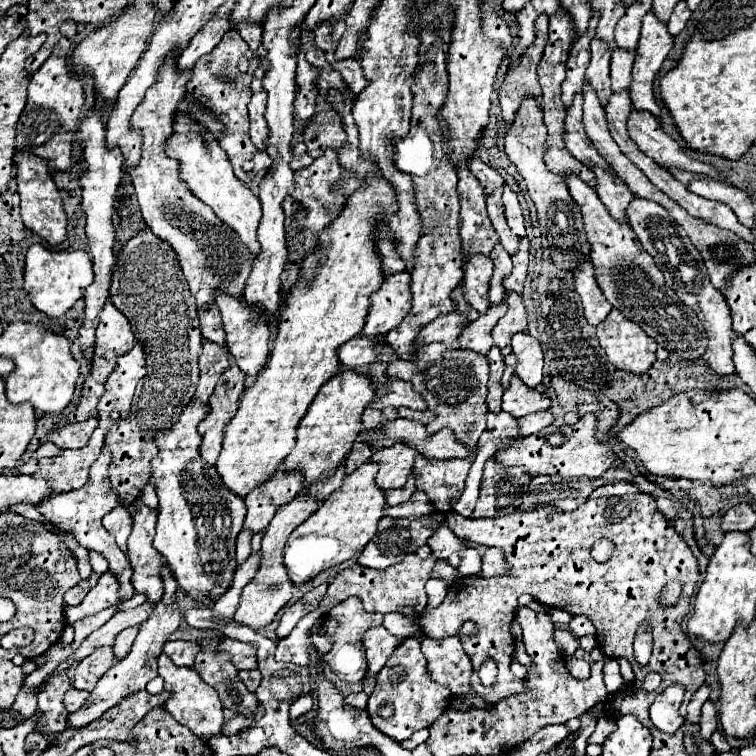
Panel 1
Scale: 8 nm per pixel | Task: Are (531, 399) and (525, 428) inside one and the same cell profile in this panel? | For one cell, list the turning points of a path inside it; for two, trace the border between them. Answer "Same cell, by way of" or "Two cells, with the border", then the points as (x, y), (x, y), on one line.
Two cells, with the border (519, 419), (531, 413), (549, 410)

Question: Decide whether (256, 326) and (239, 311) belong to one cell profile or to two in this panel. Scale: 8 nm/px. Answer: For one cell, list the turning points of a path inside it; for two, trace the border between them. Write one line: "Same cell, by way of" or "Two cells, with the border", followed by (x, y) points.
Same cell, by way of (247, 326)

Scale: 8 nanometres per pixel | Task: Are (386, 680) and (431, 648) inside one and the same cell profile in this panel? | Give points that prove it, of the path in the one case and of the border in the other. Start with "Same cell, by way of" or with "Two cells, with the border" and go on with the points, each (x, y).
Two cells, with the border (420, 643), (421, 653), (423, 653), (427, 660), (428, 676), (435, 683), (446, 685), (453, 699)

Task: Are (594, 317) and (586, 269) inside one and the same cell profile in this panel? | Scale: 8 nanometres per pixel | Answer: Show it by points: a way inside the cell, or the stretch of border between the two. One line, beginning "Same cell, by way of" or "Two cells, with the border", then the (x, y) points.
Same cell, by way of (587, 294)

